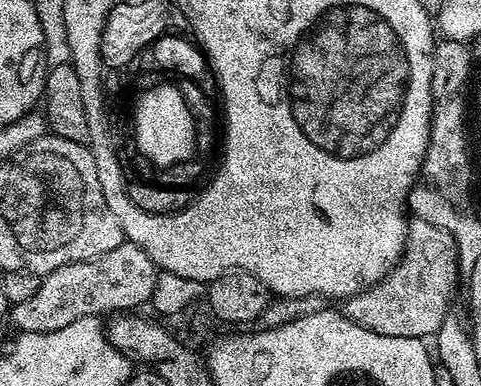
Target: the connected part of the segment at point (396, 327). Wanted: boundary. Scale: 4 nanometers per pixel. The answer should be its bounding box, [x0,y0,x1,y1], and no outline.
[345,219,460,339]

